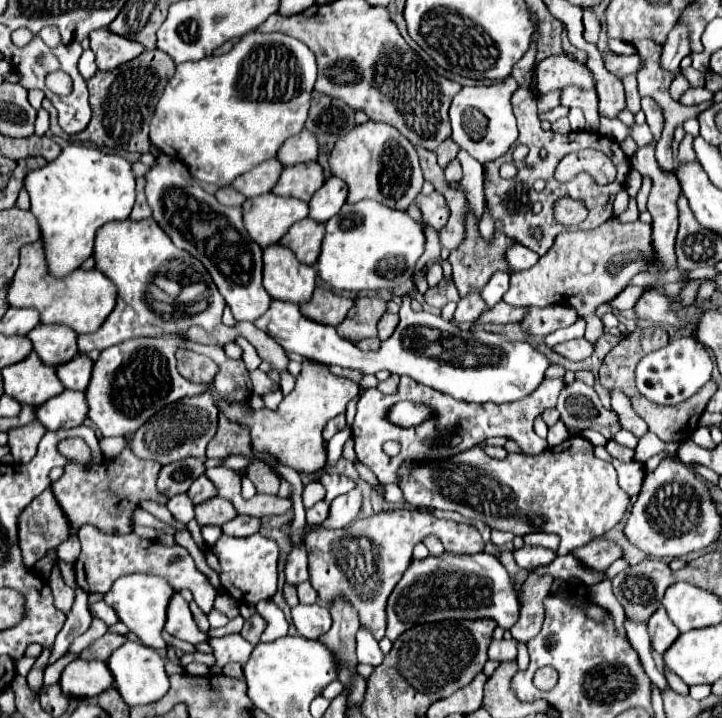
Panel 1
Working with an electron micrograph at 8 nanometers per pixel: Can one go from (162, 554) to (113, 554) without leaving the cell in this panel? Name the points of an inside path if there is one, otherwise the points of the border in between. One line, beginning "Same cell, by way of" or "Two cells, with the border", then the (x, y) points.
Same cell, by way of (137, 565)

